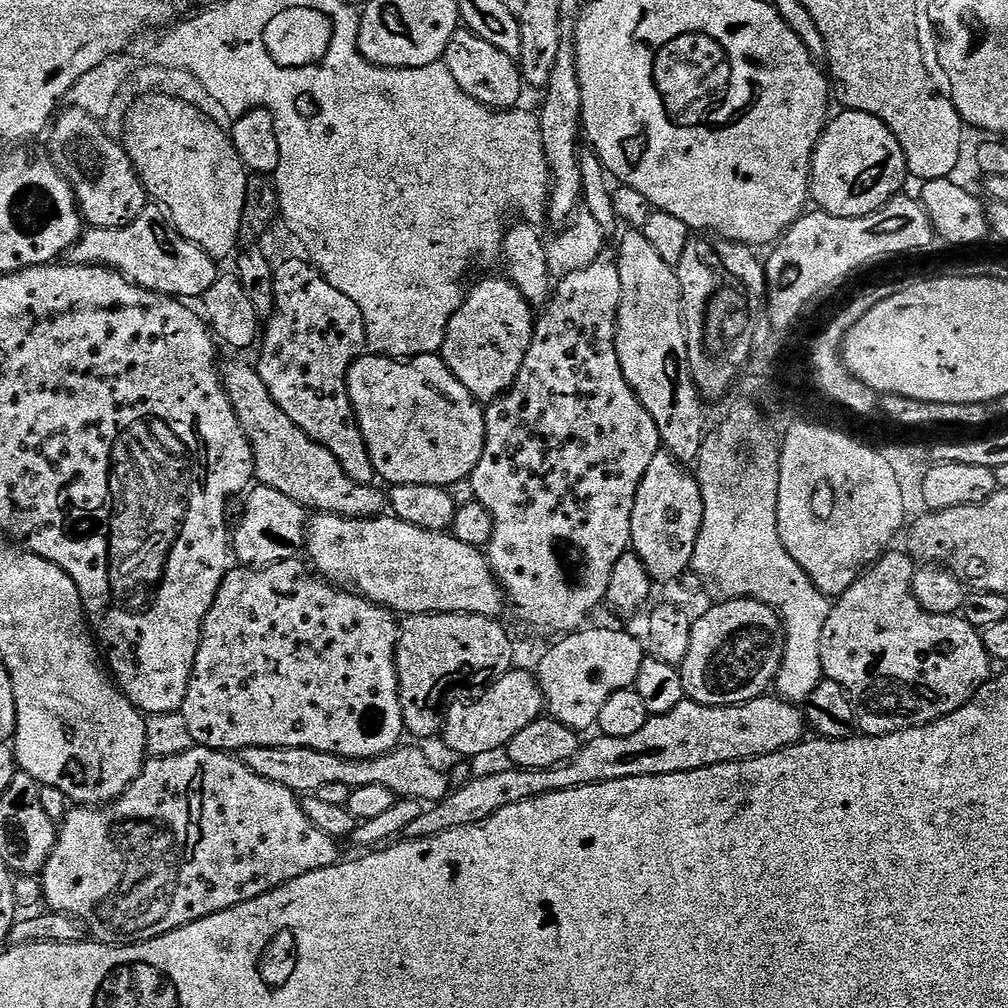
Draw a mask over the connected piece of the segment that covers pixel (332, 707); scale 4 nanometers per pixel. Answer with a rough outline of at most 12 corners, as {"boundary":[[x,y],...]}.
{"boundary":[[236,566],[179,710],[193,745],[347,760],[405,739],[391,608]]}

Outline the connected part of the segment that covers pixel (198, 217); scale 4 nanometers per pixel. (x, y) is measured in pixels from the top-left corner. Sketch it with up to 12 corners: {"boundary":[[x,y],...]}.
{"boundary":[[152,99],[122,143],[210,259],[242,240],[250,173],[229,133]]}

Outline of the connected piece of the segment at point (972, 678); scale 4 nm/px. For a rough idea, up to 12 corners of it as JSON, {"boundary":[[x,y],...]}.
{"boundary":[[885,552],[833,603],[822,670],[866,736],[933,724],[993,675],[979,631]]}

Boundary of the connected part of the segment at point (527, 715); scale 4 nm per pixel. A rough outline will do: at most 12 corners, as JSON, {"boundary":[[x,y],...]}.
{"boundary":[[531,671],[448,707],[442,741],[488,756],[546,712]]}

